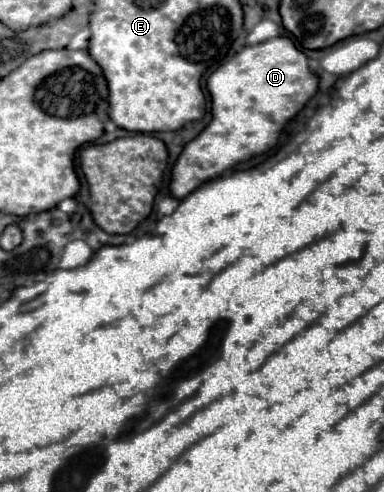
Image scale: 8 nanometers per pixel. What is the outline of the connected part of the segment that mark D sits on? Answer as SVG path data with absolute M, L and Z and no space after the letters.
M273 37L257 45L247 45L241 53L237 53L231 61L221 65L209 79L207 89L211 93L213 105L213 121L207 129L185 145L173 167L171 179L171 195L177 199L185 199L191 191L201 187L205 181L219 177L227 169L233 169L237 163L243 163L251 157L263 155L279 143L281 131L287 123L305 107L305 103L319 91L319 77L309 67L309 57L295 47L289 37Z

